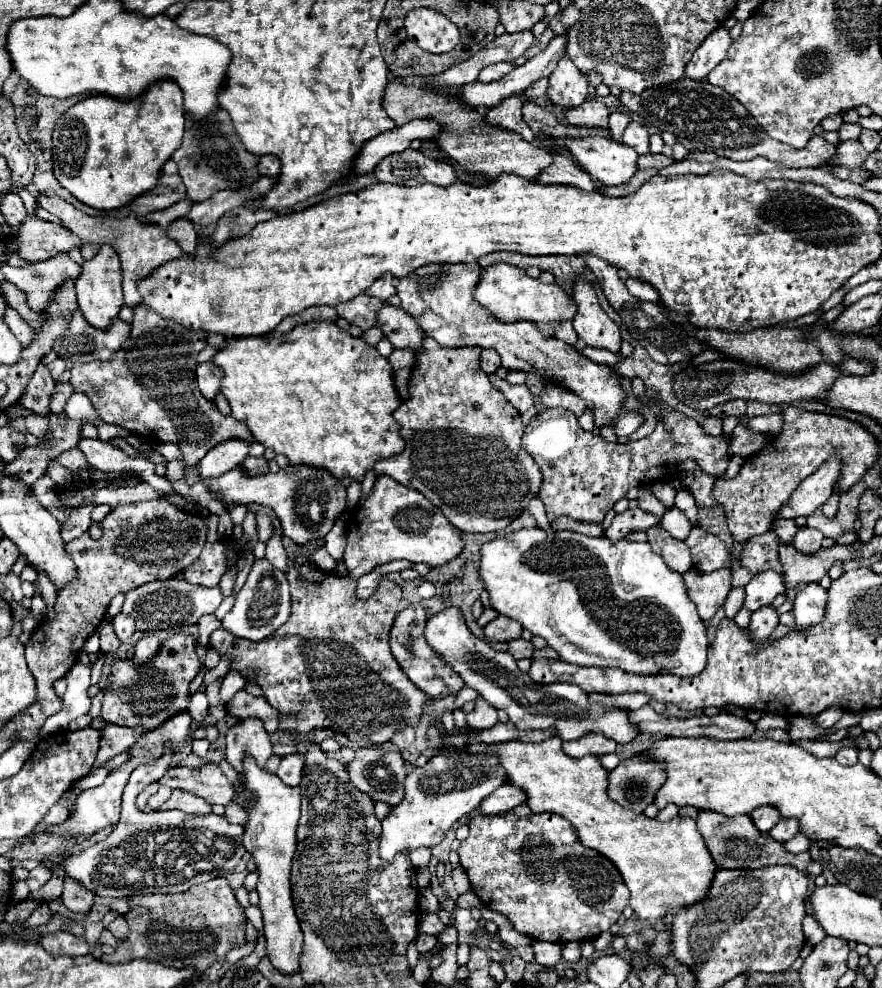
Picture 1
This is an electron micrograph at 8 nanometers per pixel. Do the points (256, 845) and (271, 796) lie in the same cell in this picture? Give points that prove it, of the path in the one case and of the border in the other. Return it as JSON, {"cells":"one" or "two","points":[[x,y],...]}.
{"cells":"one","points":[[266,836]]}

